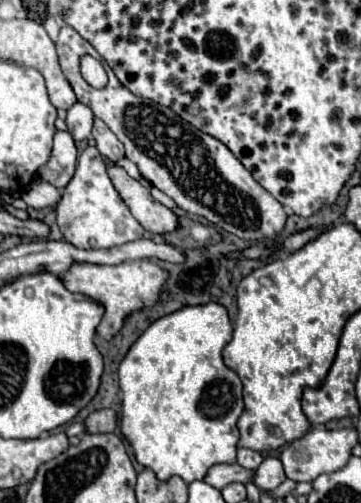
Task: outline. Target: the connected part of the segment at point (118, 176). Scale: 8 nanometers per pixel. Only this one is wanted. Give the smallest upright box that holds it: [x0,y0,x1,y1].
[105,159,179,235]

